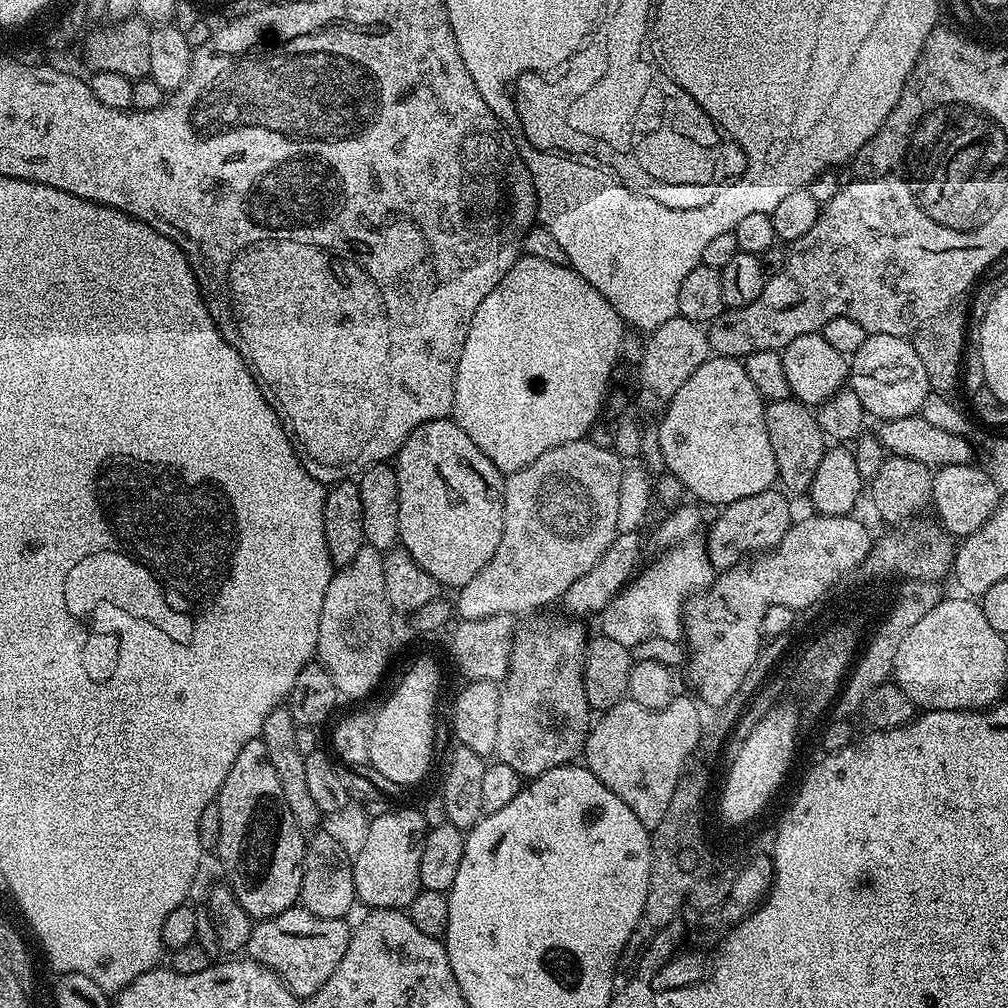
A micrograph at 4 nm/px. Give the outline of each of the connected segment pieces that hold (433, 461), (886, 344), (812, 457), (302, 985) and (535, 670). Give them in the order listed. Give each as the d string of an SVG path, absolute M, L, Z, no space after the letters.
M452 418L431 420L415 428L410 434L410 438L406 438L406 442L396 453L394 467L398 478L399 543L418 562L418 566L422 566L422 570L426 570L426 574L433 576L445 589L459 590L463 584L470 582L470 578L474 578L474 574L478 574L478 570L482 570L482 566L486 566L486 562L490 562L490 558L494 558L494 550L498 550L498 542L502 542L505 473L499 472L494 466L494 462L490 462L490 458L486 458L486 454L482 454L482 450L478 450L478 446L474 446L474 442L470 442L470 434L466 434L466 430L459 428L455 419Z
M868 334L865 335L862 346L858 346L858 350L850 357L850 387L854 394L858 394L858 402L862 402L865 413L869 417L877 416L877 421L883 422L885 420L893 420L894 418L906 418L907 416L914 416L919 413L922 402L926 402L928 393L930 391L929 382L926 374L926 369L922 364L918 354L915 353L915 346L913 346L911 339L895 336L894 334Z
M789 398L765 403L764 417L766 434L770 434L770 450L774 450L779 483L781 485L784 483L783 487L789 493L807 493L809 486L814 482L818 462L822 462L822 454L826 447L826 437L818 426L815 411L809 405L802 404L795 398Z
M303 906L287 908L282 914L259 921L248 939L247 955L276 972L284 985L298 998L310 998L322 990L322 982L334 974L352 937L347 919L318 918Z
M563 618L564 620L552 620L549 624L544 624L541 628L528 628L517 631L512 646L512 657L510 658L510 666L508 672L504 675L500 689L500 705L498 706L498 742L494 753L495 759L499 763L511 766L513 770L518 770L518 774L525 778L535 778L541 776L544 772L554 770L563 764L571 764L584 751L584 743L588 737L590 727L590 709L586 702L586 690L584 689L584 659L588 653L589 633L584 633L584 628L579 619Z

